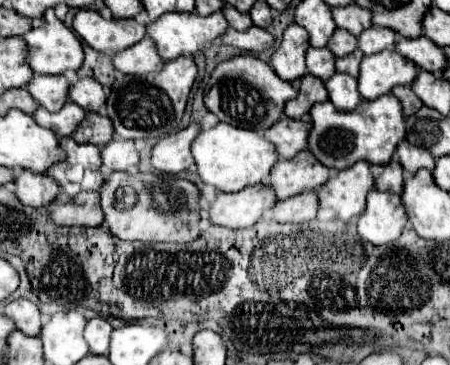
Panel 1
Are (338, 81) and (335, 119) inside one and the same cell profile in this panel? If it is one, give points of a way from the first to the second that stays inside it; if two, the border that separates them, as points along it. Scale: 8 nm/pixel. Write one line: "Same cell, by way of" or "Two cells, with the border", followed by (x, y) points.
Two cells, with the border (329, 99), (334, 103), (334, 106), (337, 107), (338, 110), (343, 111), (355, 110), (358, 107), (358, 104), (363, 99)

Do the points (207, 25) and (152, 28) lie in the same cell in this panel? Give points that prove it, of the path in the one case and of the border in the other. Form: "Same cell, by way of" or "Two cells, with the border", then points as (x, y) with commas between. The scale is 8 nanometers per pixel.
Same cell, by way of (180, 25)

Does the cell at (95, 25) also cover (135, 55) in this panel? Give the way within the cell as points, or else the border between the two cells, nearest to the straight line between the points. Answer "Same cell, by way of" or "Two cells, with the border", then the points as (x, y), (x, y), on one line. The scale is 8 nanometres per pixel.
Two cells, with the border (111, 55), (134, 46), (134, 44), (143, 40), (146, 35)

